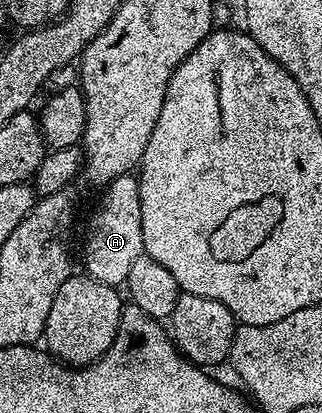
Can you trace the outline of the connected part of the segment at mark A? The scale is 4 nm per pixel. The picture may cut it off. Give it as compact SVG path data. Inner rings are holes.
M134 174L115 178L106 187L89 223L87 240L83 243L83 263L86 274L116 289L122 288L129 277L129 268L143 250L141 228L140 187Z

